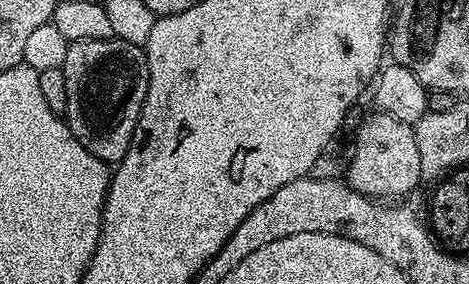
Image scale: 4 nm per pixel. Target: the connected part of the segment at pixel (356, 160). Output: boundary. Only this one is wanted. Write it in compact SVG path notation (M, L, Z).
M373 113L363 119L354 135L356 151L352 154L352 163L347 163L346 181L367 198L379 200L384 193L399 193L412 186L419 172L419 154L418 141L411 125L386 113Z

